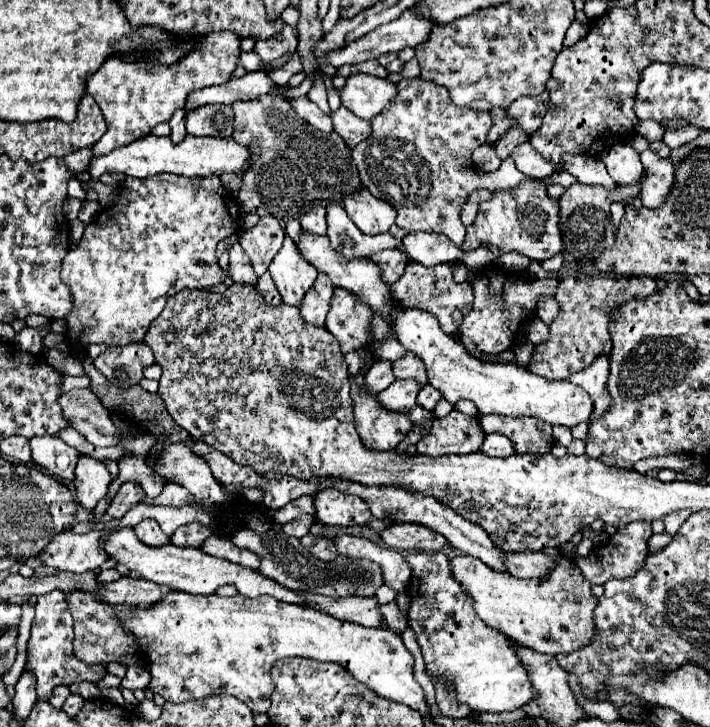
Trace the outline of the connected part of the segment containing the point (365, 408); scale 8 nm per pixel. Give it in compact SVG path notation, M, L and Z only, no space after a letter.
M363 374L351 378L351 398L355 404L355 428L363 444L371 450L393 450L403 436L411 430L407 414L393 414L377 402L375 396L367 396L361 390Z

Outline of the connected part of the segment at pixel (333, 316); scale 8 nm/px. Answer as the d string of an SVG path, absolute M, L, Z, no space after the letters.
M335 288L325 328L337 338L343 354L359 350L371 336L371 308L357 302L351 292Z

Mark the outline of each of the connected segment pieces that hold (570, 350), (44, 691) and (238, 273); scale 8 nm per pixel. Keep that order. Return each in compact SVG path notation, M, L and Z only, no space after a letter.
M583 272L571 274L559 282L557 302L559 316L549 326L551 336L547 342L537 344L529 362L529 370L547 380L567 380L573 372L583 370L595 356L611 352L611 314L623 300L647 298L657 292L657 282L651 276L633 278L609 278L609 276L587 276Z
M53 590L49 594L43 594L37 598L35 604L35 618L31 626L31 638L27 646L27 662L25 672L31 672L37 678L37 696L39 700L49 700L51 692L59 684L75 684L75 682L93 682L97 684L101 678L105 678L107 670L103 664L83 664L81 660L75 660L73 654L73 618L67 608L65 592Z
M239 244L229 246L229 274L233 282L247 282L247 284L257 284L257 276L247 260L247 254Z

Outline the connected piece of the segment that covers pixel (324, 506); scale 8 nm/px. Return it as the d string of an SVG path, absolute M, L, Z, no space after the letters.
M327 488L313 496L315 516L321 524L327 526L363 526L371 520L367 504L359 496L347 496L335 488Z

